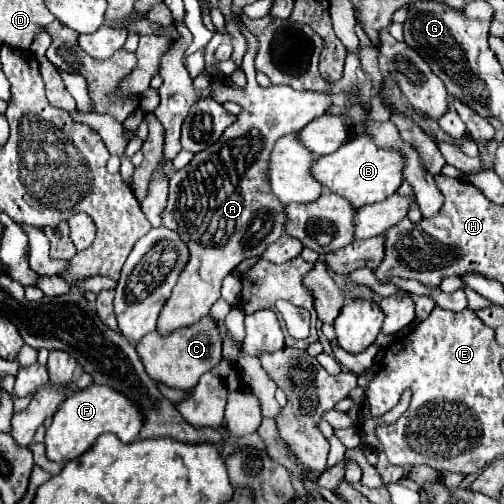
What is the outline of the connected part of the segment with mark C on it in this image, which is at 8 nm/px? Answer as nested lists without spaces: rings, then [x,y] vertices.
[[[205,317],[203,321],[195,323],[191,329],[179,329],[171,333],[171,337],[159,337],[157,331],[149,333],[147,337],[143,337],[143,341],[139,341],[137,353],[151,379],[173,389],[189,391],[197,385],[203,373],[211,371],[221,361],[219,331],[215,329],[215,323],[211,323],[211,319]]]

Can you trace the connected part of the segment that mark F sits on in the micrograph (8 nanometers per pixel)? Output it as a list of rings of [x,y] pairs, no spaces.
[[[89,385],[83,391],[75,391],[59,405],[57,413],[53,415],[53,423],[47,427],[45,455],[49,461],[69,463],[71,459],[83,455],[103,433],[113,433],[123,443],[131,443],[139,435],[141,419],[143,415],[139,409],[135,409],[135,405],[131,405],[123,393],[115,393],[113,389],[99,385]]]

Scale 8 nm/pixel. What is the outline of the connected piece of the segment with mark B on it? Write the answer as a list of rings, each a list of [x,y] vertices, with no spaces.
[[[361,135],[355,139],[349,139],[347,145],[341,145],[335,153],[323,155],[313,161],[311,175],[329,191],[335,193],[351,203],[353,209],[359,209],[367,203],[377,203],[391,193],[395,193],[403,181],[403,157],[395,151],[385,151],[377,147],[371,137]]]

